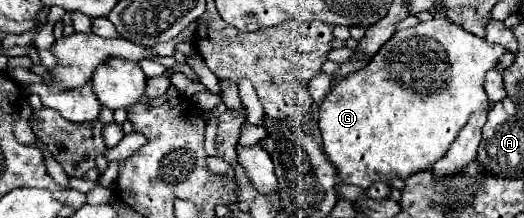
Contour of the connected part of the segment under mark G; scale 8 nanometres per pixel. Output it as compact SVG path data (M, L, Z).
M440 16L414 28L396 32L376 52L370 64L336 82L320 104L318 128L322 132L322 146L344 182L336 186L336 192L354 202L358 196L364 196L364 190L360 188L368 188L378 180L386 184L390 184L394 178L406 180L408 176L430 168L440 156L444 156L452 140L468 122L468 116L488 106L484 92L484 74L496 66L502 54L504 48L498 44L488 44L484 38L464 32L448 18Z

